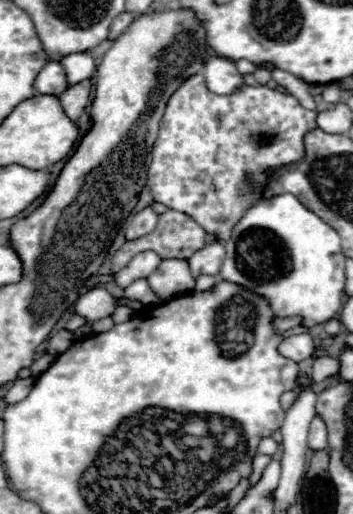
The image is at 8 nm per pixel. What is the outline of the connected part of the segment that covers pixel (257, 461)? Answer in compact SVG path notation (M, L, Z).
M256 453L256 455L252 457L252 477L250 477L250 485L254 485L254 483L260 479L262 471L264 471L264 467L266 467L268 463L270 463L270 457L268 457L268 455Z

